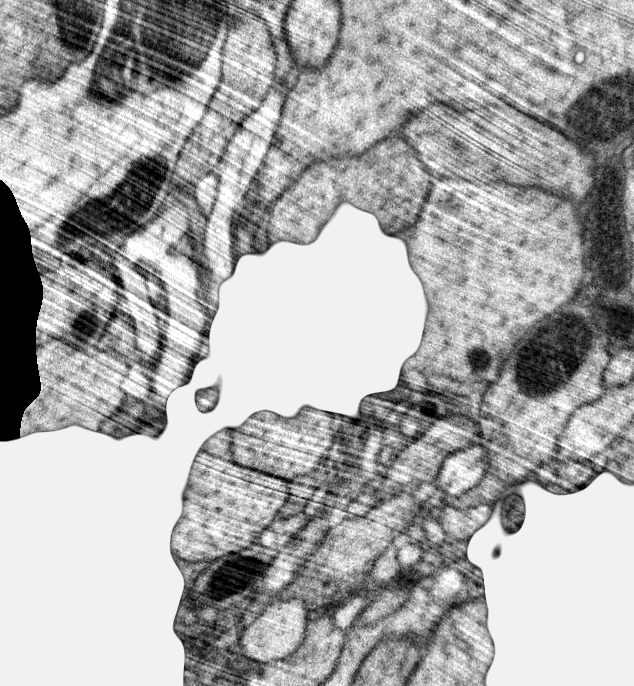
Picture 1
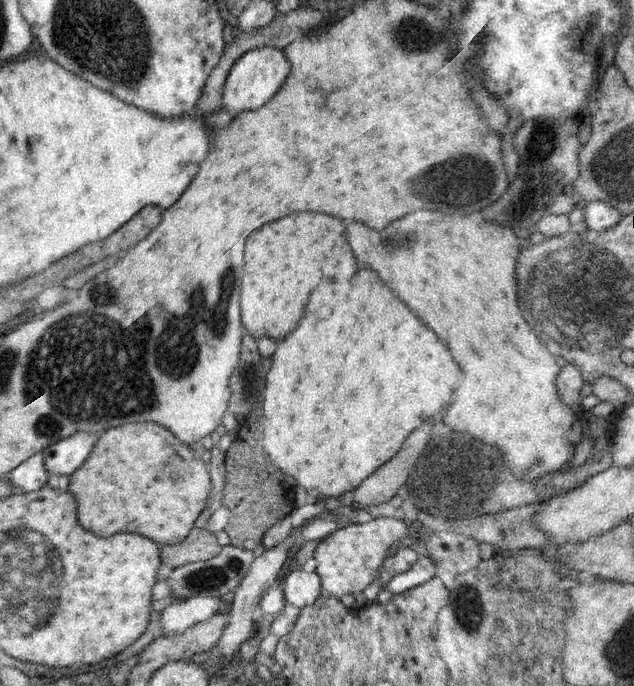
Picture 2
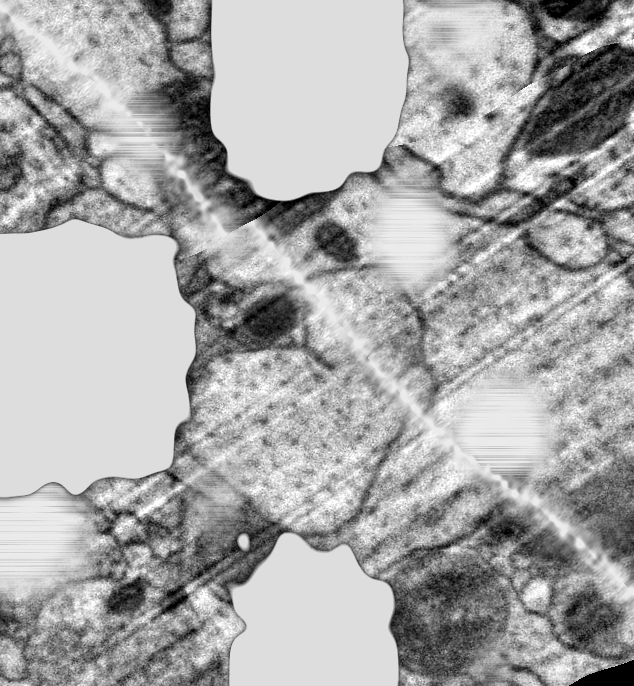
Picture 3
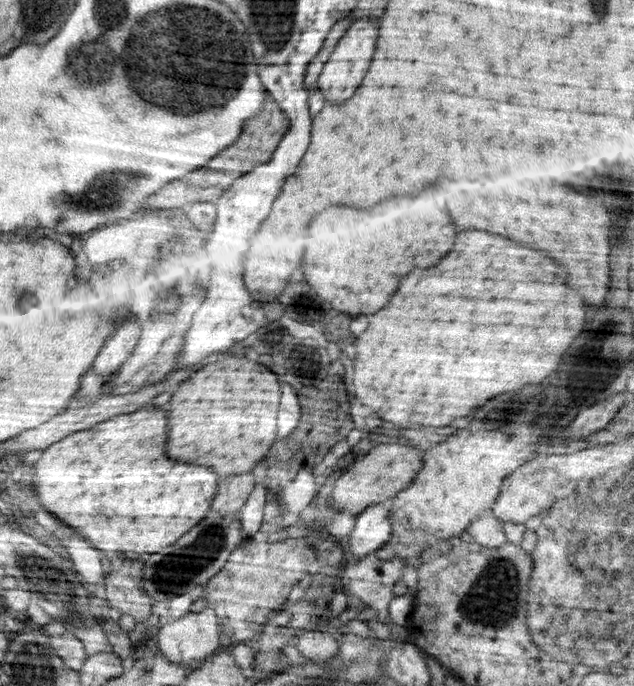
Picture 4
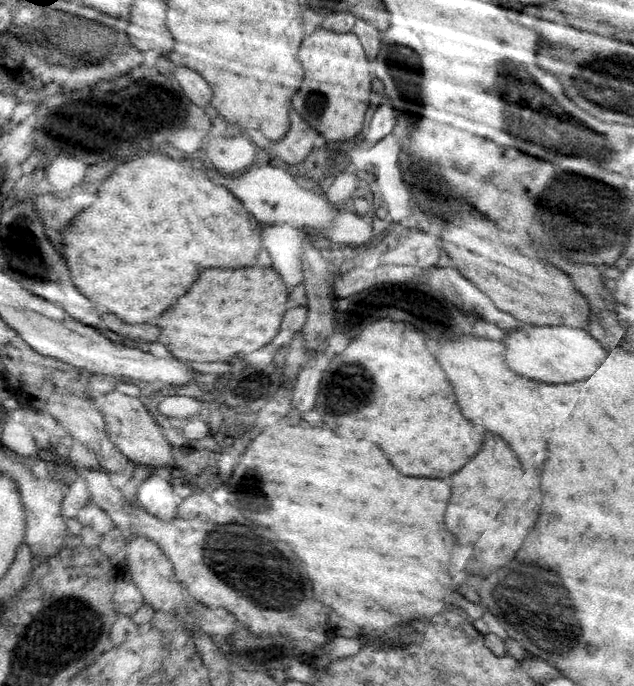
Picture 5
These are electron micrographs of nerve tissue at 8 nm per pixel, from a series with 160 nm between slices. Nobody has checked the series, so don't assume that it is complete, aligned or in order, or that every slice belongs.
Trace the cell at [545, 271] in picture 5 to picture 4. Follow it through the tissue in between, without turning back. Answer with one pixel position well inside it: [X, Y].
[261, 135]

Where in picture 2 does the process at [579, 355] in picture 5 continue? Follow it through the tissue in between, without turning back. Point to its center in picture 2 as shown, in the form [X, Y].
[256, 78]

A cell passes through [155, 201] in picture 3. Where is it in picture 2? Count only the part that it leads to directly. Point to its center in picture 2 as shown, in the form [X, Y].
[66, 456]

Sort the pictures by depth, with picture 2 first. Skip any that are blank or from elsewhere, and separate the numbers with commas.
2, 3, 4, 1, 5

